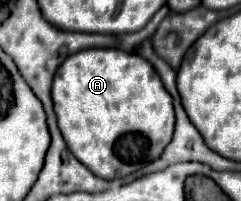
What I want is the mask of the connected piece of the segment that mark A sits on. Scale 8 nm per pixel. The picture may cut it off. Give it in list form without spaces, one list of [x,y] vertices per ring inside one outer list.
[[[98,48],[70,54],[54,74],[54,112],[70,152],[96,176],[112,180],[154,162],[172,140],[172,96],[140,54]]]

